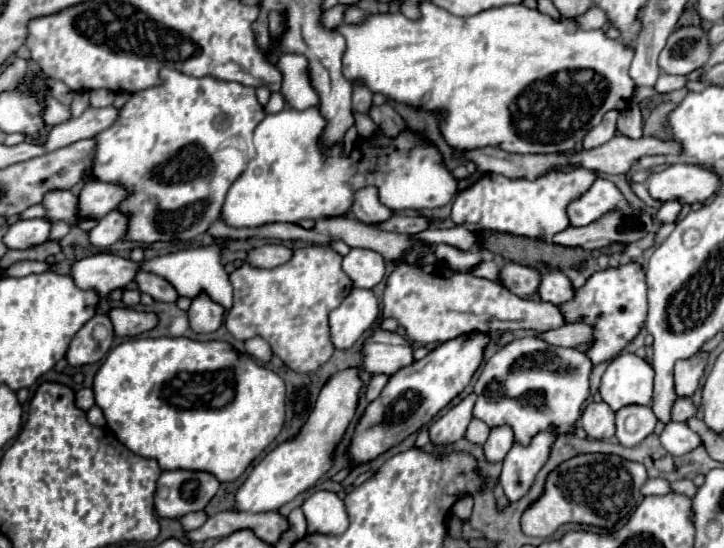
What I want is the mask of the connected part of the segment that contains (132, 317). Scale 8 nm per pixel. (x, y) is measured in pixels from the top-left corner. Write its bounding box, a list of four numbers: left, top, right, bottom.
[110,309,156,337]

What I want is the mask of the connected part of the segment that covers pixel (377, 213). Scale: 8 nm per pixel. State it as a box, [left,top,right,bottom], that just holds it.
[352,187,392,225]

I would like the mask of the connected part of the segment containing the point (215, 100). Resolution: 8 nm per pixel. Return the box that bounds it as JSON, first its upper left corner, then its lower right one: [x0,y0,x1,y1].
[92,67,264,245]

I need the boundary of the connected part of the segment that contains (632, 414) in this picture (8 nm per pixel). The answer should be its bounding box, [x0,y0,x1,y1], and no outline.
[616,405,656,447]

